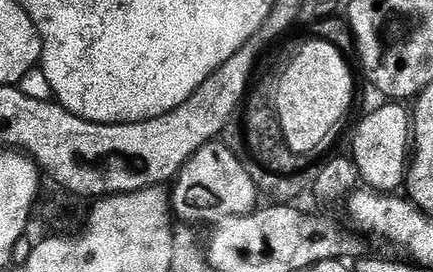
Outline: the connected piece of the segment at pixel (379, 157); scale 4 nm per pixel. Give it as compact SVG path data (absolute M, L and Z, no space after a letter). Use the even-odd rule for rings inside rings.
M385 101L357 127L353 135L351 156L357 163L358 176L366 188L382 193L393 193L404 188L411 166L411 132L414 120L404 102ZM401 187L401 188L397 188Z

